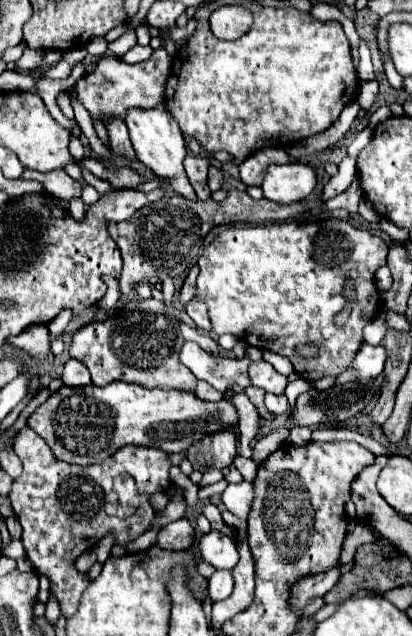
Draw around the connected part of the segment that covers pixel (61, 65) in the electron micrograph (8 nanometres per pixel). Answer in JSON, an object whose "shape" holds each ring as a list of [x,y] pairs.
{"shape":[[[61,58],[55,66],[51,66],[51,68],[47,70],[47,74],[45,74],[45,76],[49,76],[49,78],[57,80],[57,78],[67,78],[69,74],[71,74],[71,66]]]}

